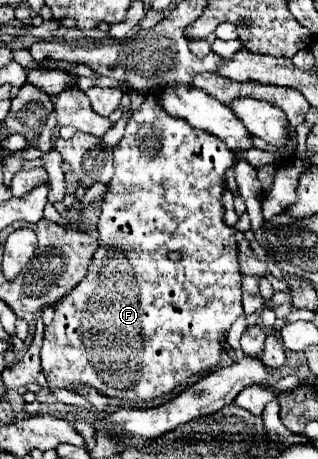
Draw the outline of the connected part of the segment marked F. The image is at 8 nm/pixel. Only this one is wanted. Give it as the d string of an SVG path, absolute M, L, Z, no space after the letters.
M150 94L142 102L140 110L128 120L126 132L120 140L120 144L114 148L114 176L108 184L108 192L100 206L100 220L98 220L98 250L92 256L88 274L84 280L72 288L58 304L56 314L50 326L44 328L44 344L40 350L42 358L42 370L46 374L50 390L56 388L70 388L74 384L90 384L104 396L112 396L118 400L154 400L164 396L166 392L174 390L178 384L184 382L184 378L190 378L200 372L208 372L218 366L220 356L226 352L226 334L230 326L236 322L236 318L244 312L242 310L242 294L240 294L240 266L238 266L238 248L234 238L234 228L224 224L224 206L222 206L222 194L228 190L224 184L226 170L236 164L236 154L220 140L218 136L212 136L204 130L192 128L186 120L168 116L164 112L164 106L160 104L160 98Z

